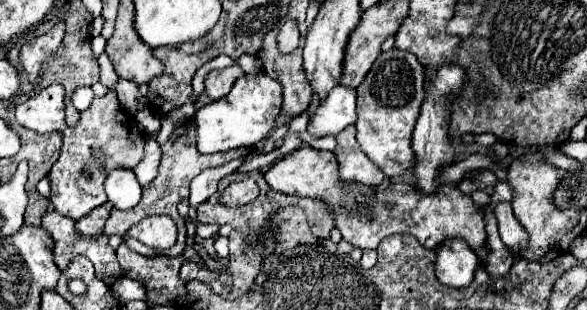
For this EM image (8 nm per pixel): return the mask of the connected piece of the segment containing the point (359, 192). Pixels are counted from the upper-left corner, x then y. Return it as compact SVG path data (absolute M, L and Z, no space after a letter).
M300 146L296 148L292 154L284 156L282 160L278 160L266 174L264 174L268 186L276 192L282 194L290 194L290 196L310 196L310 198L320 198L324 202L328 202L332 206L332 210L336 210L336 226L342 232L342 238L356 246L356 248L378 248L378 244L390 236L396 234L396 226L398 226L398 234L412 234L418 238L418 242L424 248L438 248L442 246L446 240L450 238L462 238L470 244L472 250L480 250L486 242L486 222L484 222L484 212L482 206L476 206L472 202L470 196L462 194L458 190L458 186L452 184L444 184L440 186L440 190L436 194L422 194L420 190L416 190L410 184L398 182L398 184L390 184L386 190L382 192L374 192L374 188L368 188L364 184L350 184L338 176L338 164L336 164L336 156L334 152L324 152L324 150L316 150L312 146Z

